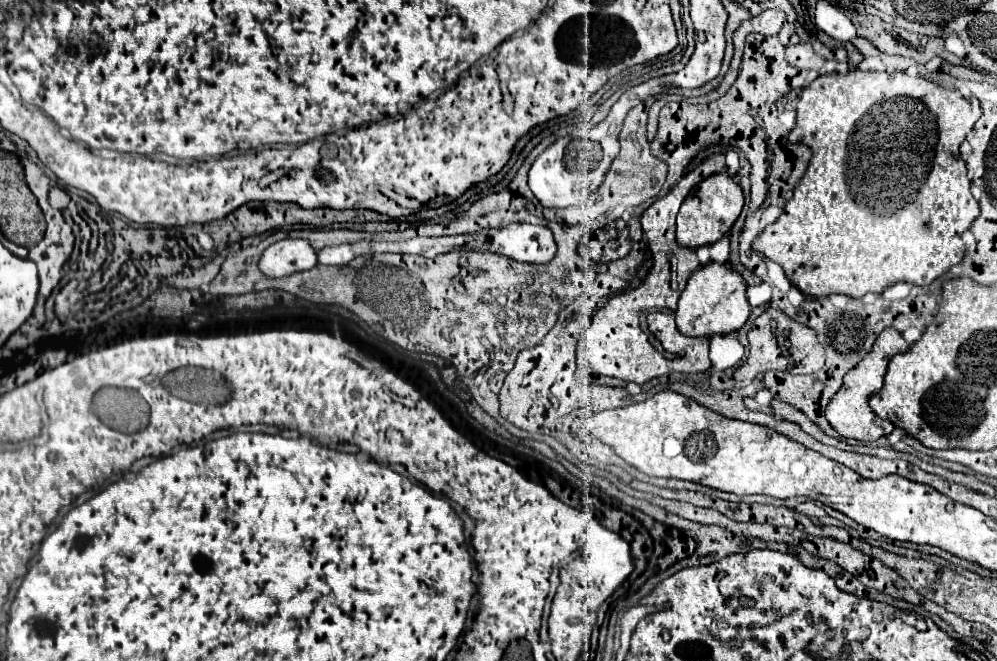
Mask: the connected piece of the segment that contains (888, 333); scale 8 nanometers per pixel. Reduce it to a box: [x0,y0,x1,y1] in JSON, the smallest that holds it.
[826,327,910,443]

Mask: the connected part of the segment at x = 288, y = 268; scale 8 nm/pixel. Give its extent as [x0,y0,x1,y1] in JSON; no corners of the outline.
[260,239,316,277]

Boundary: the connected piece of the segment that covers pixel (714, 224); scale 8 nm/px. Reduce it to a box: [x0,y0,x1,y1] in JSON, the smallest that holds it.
[676,173,744,249]

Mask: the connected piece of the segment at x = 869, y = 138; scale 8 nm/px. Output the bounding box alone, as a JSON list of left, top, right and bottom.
[752,71,980,299]

